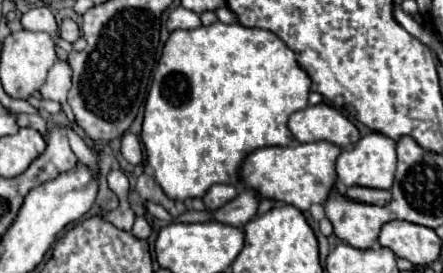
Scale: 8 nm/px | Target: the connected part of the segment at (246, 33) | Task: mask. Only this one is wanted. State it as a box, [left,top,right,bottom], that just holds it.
[140,21,311,199]

